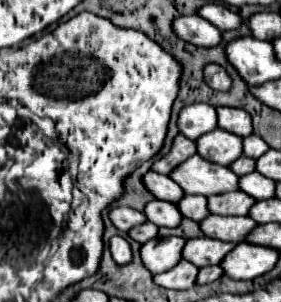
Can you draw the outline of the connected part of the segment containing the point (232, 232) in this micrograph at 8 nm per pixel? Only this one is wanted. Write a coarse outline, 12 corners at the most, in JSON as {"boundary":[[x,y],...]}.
{"boundary":[[208,215],[206,237],[242,243],[258,227],[250,215]]}

